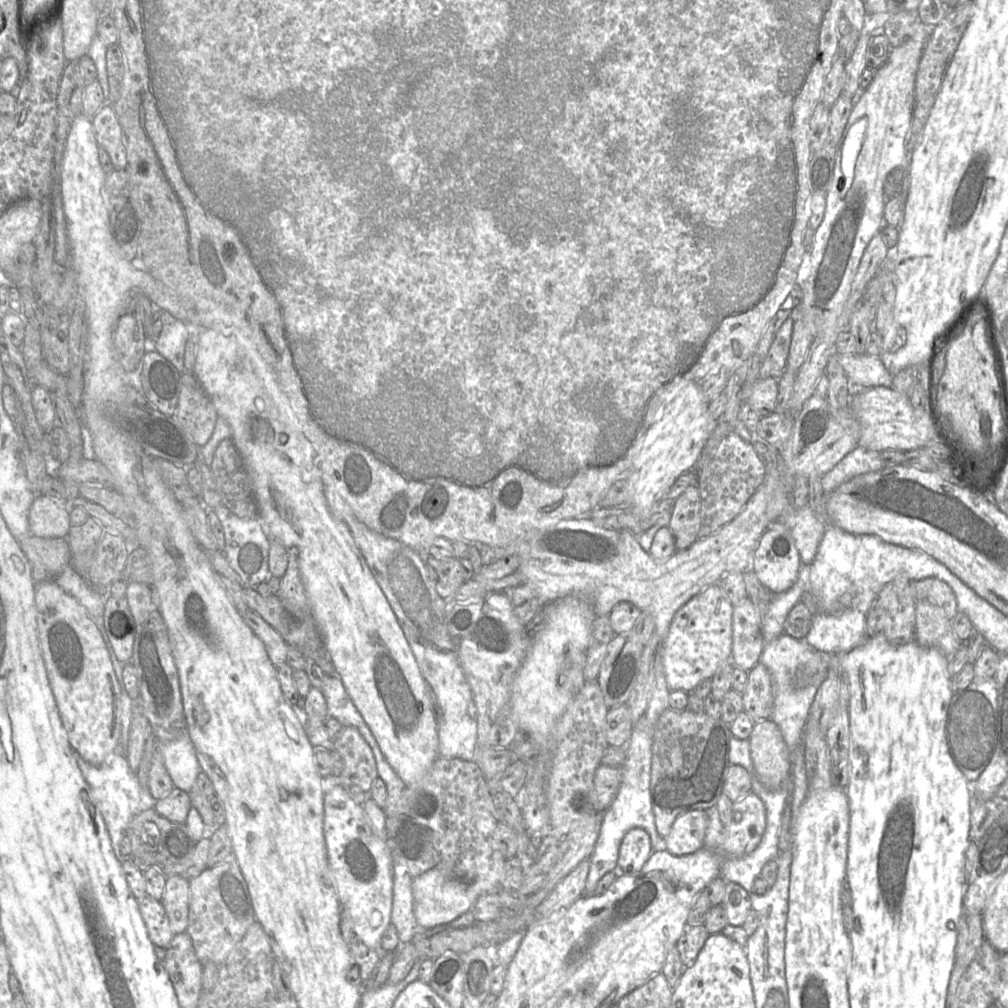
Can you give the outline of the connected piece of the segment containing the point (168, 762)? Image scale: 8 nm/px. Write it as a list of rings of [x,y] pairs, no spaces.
[[[185,732],[170,742],[158,741],[158,746],[174,787],[187,793],[191,792],[196,785],[201,768],[189,735]]]

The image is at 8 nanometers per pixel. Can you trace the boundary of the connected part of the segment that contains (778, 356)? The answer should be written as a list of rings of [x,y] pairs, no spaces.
[[[788,317],[775,334],[774,340],[761,365],[758,379],[773,377],[779,379],[787,366],[793,331],[793,319]]]

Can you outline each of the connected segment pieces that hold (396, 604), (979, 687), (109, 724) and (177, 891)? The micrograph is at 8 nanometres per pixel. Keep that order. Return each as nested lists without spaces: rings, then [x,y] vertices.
[[[326,489],[325,496],[331,513],[344,521],[358,548],[363,554],[371,572],[389,602],[400,627],[409,643],[412,653],[420,668],[420,671],[429,685],[434,704],[437,707],[438,722],[438,754],[443,758],[460,758],[468,761],[476,761],[478,745],[478,721],[477,708],[474,701],[472,689],[465,677],[460,665],[455,643],[447,628],[446,602],[437,593],[435,586],[428,575],[425,557],[417,551],[398,540],[385,537],[368,528],[360,522],[351,509],[341,499],[337,502],[332,493],[333,489]]]
[[[993,678],[974,680],[967,688],[955,692],[945,716],[946,744],[953,763],[969,783],[975,783],[988,765],[996,740],[997,686]]]
[[[48,579],[46,581],[36,583],[35,587],[35,606],[37,611],[37,624],[38,624],[38,637],[40,642],[40,647],[42,651],[42,656],[45,663],[45,668],[47,672],[48,681],[52,689],[56,705],[61,717],[63,727],[65,729],[68,741],[71,747],[80,754],[80,756],[89,764],[93,766],[101,765],[104,760],[114,751],[118,746],[119,739],[122,733],[122,723],[121,723],[121,701],[120,701],[120,686],[116,677],[116,673],[113,669],[112,661],[109,652],[105,646],[103,638],[100,631],[98,630],[95,623],[89,617],[86,609],[79,604],[79,602],[66,593],[61,587],[57,585],[54,579]]]
[[[182,875],[167,877],[161,903],[174,934],[185,932],[190,908],[189,880]]]

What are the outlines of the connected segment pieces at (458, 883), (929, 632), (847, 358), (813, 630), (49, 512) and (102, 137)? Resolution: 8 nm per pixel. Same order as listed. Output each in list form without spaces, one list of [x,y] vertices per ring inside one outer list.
[[[430,869],[412,879],[413,911],[417,923],[424,929],[449,923],[472,911],[478,897],[468,882],[454,876],[449,869]]]
[[[926,600],[916,602],[915,640],[926,648],[935,648],[951,657],[962,646],[944,611]]]
[[[868,354],[839,355],[841,363],[853,390],[871,387],[892,387],[893,376],[885,368],[880,357]]]
[[[857,609],[834,614],[817,613],[804,642],[821,654],[850,651],[868,638],[866,614]]]
[[[37,494],[29,510],[29,532],[40,538],[66,538],[71,528],[67,502]]]
[[[104,104],[91,118],[98,146],[109,155],[115,170],[127,167],[123,133],[111,104]]]

